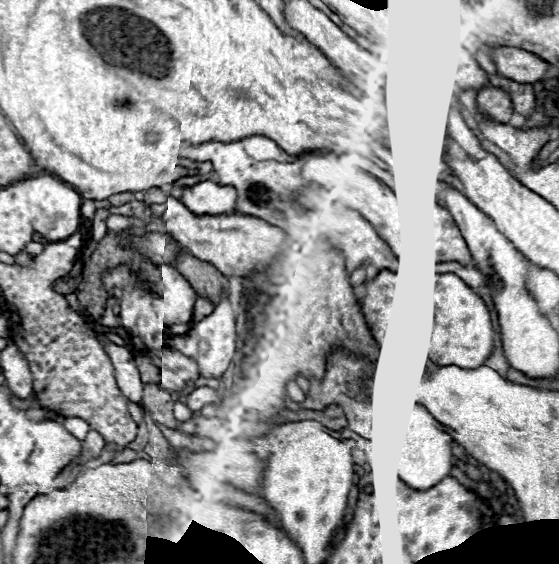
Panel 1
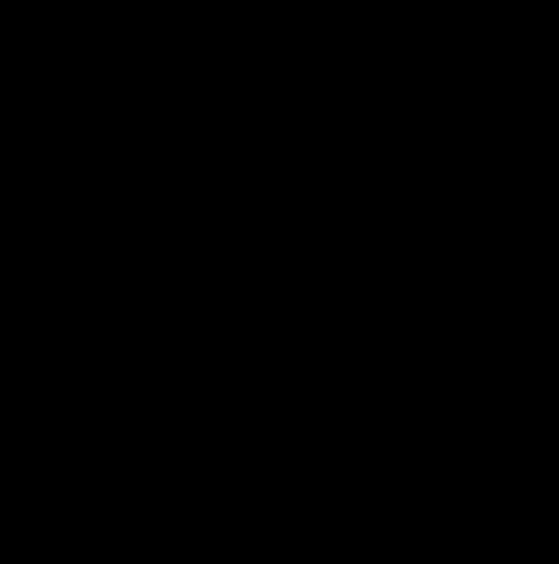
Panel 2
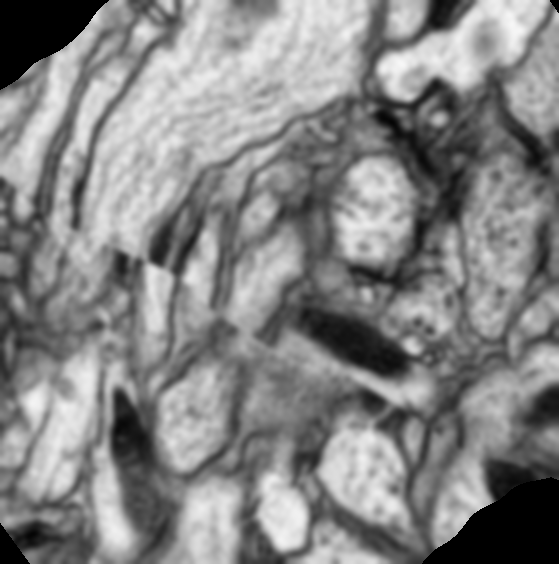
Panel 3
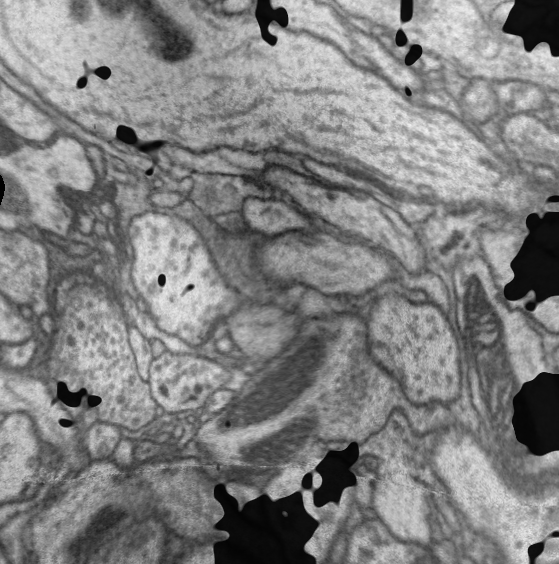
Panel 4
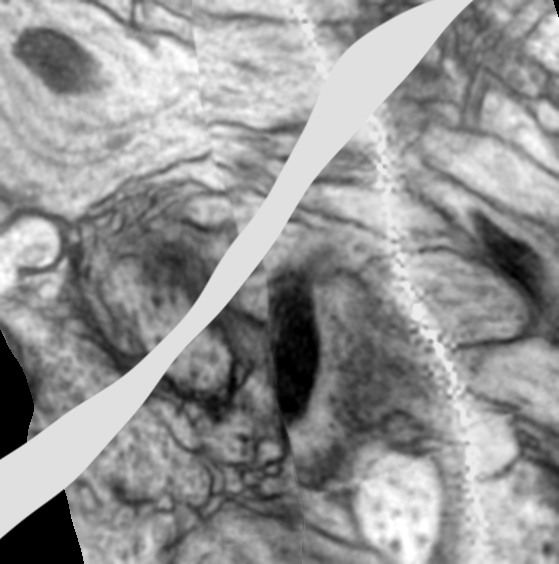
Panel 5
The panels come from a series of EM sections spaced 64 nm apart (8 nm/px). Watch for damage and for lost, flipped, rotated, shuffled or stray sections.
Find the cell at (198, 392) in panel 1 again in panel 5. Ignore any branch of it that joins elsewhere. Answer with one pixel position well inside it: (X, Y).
(268, 452)

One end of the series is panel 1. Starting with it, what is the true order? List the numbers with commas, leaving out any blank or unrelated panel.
1, 5, 3, 4

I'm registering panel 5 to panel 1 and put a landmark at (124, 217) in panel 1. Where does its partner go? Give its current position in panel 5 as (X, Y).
(113, 223)

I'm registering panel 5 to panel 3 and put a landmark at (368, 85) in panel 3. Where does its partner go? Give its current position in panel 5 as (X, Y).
(61, 223)

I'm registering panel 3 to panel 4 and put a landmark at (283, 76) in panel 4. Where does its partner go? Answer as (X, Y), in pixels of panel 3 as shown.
(154, 124)

